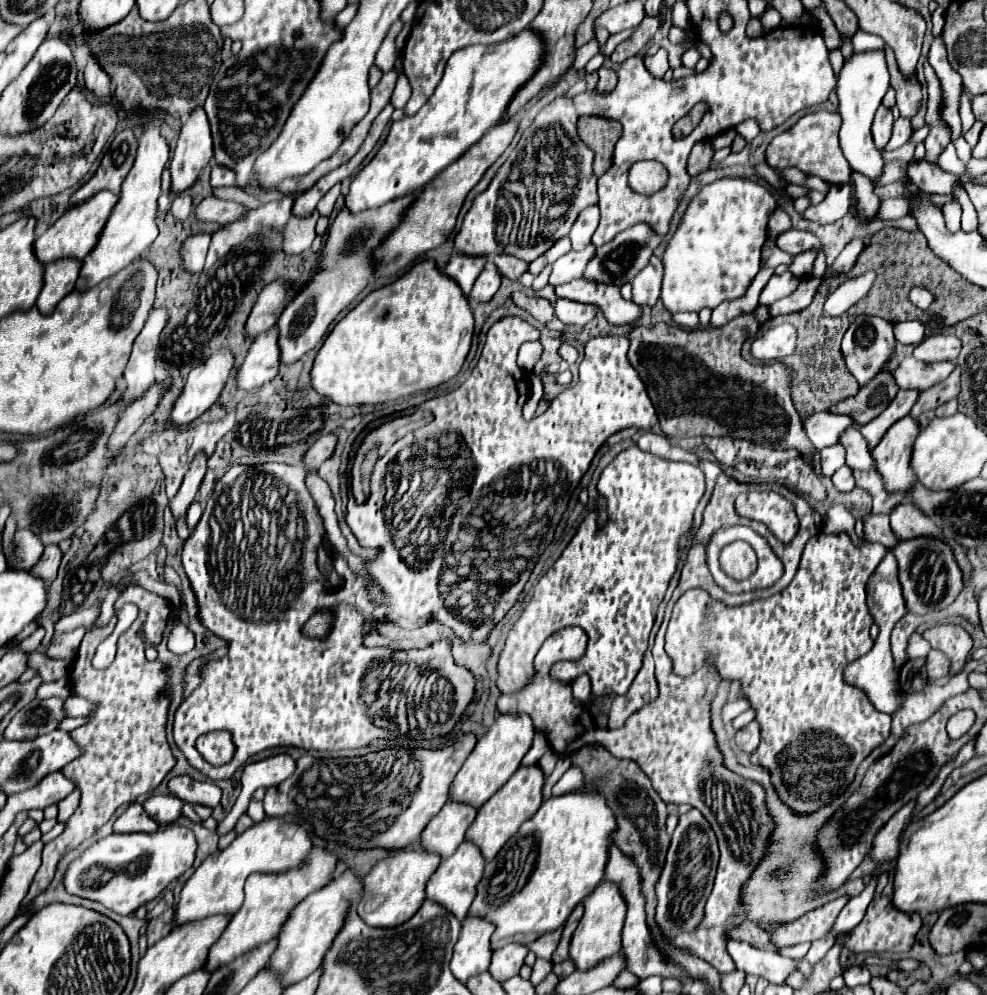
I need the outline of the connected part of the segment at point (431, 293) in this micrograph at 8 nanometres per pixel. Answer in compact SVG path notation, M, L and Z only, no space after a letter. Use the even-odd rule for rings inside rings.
M424 260L396 282L370 292L334 326L314 358L310 386L316 394L338 406L376 406L436 388L460 372L470 350L472 328L474 318L462 290L446 274L438 272L432 260Z

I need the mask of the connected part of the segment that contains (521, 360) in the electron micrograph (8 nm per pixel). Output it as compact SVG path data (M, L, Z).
M536 340L536 342L526 342L526 344L522 344L522 348L520 348L520 354L518 354L518 366L520 368L524 368L526 372L532 372L532 368L534 368L534 364L540 360L540 356L542 356L542 344Z

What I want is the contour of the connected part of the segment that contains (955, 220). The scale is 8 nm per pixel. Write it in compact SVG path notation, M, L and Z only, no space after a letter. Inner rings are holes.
M946 202L946 206L942 208L944 210L944 218L946 218L946 226L952 230L952 232L958 232L960 230L960 206L954 204L954 202Z

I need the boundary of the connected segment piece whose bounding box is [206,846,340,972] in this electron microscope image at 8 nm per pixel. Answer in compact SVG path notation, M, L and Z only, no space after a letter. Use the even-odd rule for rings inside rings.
M312 846L312 860L306 862L306 866L298 866L298 870L288 870L286 874L250 874L246 880L246 900L244 906L232 916L232 922L222 932L218 942L210 948L206 970L214 972L218 966L254 950L262 942L268 942L278 936L282 930L282 922L286 922L290 910L298 906L308 894L320 890L334 878L334 870L338 866L340 856L336 852L326 850L324 846Z

